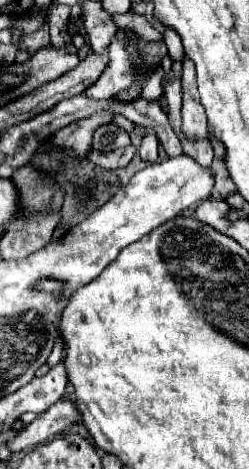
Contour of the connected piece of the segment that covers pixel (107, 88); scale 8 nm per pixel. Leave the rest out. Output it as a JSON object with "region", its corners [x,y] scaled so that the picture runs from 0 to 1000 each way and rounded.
{"region":[[[486,60],[470,81],[438,98],[438,115],[438,141],[414,149],[398,171],[341,192],[341,205],[365,213],[438,213],[534,175],[534,136],[518,128],[518,111],[502,107],[502,81]]]}

